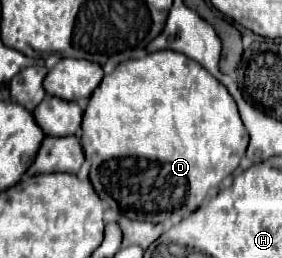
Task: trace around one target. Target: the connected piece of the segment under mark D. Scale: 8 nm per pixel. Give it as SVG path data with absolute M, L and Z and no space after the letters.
M163 49L163 51L157 51L157 53L149 53L143 59L119 63L113 73L105 75L103 81L99 83L99 87L89 97L87 109L83 111L81 129L83 129L81 143L83 143L85 159L91 161L89 181L91 181L93 189L97 191L97 195L101 197L103 205L107 209L117 211L123 217L137 219L137 221L149 221L149 223L163 223L165 219L171 219L171 217L191 215L191 211L195 211L203 203L203 199L209 193L209 189L217 187L227 175L231 175L237 169L239 159L245 155L245 149L247 149L247 143L249 143L247 129L245 129L245 125L243 125L243 121L239 117L237 105L235 105L233 97L229 95L229 91L213 75L209 75L205 69L201 69L199 63L195 63L193 59L189 59L189 57L181 55L181 53L175 53L171 49Z

